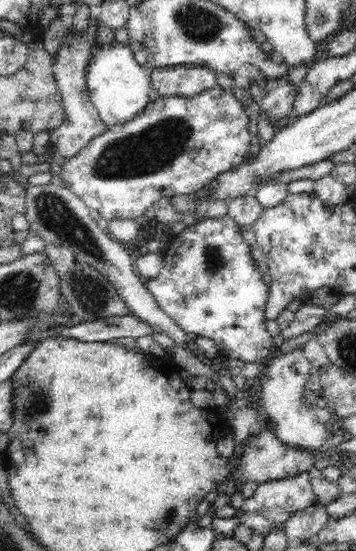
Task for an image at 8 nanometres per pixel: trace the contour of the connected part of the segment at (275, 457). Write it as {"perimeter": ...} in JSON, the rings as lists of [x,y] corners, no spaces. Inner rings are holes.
{"perimeter":[[[264,423],[263,430],[248,438],[243,447],[243,455],[238,458],[234,478],[239,482],[266,482],[266,480],[280,480],[286,477],[296,476],[302,472],[307,472],[310,467],[314,467],[314,458],[320,454],[310,453],[308,449],[294,449],[290,445],[284,445],[276,435],[274,435],[271,425]]]}

